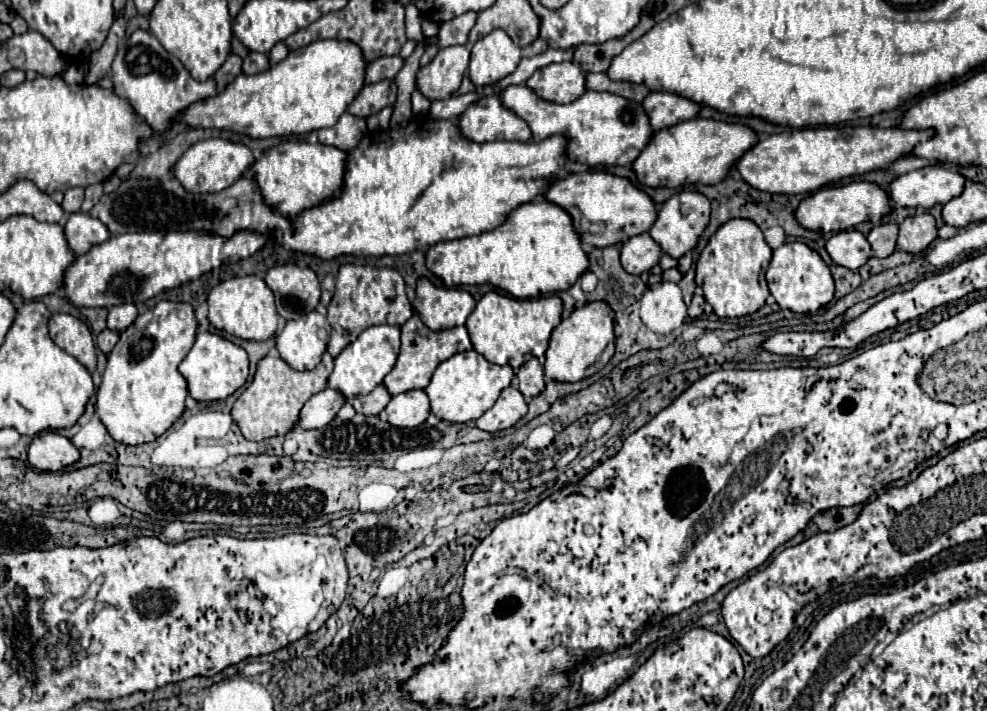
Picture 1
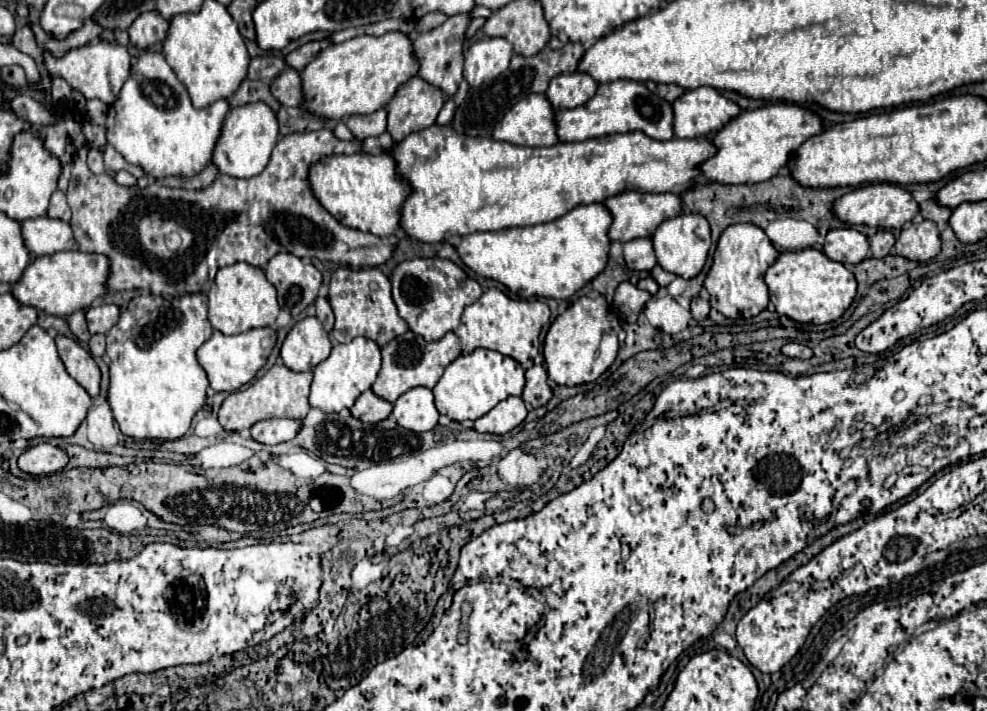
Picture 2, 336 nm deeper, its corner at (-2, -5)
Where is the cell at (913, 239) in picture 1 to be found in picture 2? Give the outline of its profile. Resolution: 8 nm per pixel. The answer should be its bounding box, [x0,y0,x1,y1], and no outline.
[895,221,941,261]

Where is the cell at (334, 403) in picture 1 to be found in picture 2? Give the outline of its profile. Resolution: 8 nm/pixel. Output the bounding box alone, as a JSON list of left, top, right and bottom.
[251,419,301,445]

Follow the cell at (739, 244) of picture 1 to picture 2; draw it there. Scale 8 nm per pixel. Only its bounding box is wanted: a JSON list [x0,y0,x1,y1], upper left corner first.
[705,225,777,319]

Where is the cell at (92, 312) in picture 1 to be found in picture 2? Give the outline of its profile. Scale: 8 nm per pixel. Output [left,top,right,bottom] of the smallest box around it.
[67,311,91,343]

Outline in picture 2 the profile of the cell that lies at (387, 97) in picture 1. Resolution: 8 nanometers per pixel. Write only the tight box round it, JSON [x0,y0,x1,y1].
[347,109,387,139]

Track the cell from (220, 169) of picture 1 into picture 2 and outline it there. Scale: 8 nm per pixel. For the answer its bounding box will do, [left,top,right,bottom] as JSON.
[213,103,277,179]

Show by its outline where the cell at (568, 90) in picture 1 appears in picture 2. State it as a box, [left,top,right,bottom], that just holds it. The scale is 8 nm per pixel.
[545,71,597,111]

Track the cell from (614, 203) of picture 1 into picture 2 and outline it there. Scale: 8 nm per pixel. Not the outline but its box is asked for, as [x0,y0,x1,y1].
[603,191,683,243]

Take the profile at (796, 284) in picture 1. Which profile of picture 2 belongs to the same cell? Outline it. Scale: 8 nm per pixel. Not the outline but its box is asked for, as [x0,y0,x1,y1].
[765,249,857,325]

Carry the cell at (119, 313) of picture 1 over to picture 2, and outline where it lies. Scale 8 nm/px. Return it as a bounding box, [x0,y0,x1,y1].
[87,303,119,333]

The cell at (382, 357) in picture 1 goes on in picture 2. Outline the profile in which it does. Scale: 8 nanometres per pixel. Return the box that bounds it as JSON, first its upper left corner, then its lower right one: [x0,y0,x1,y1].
[309,337,381,413]

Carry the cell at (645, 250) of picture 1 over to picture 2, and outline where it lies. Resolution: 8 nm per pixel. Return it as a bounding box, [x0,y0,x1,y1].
[623,239,657,271]

